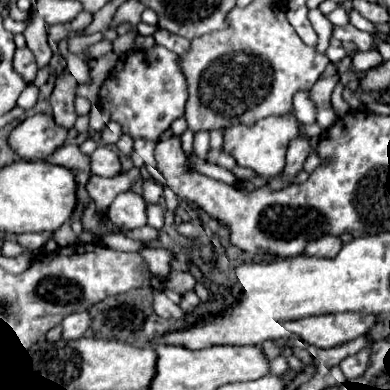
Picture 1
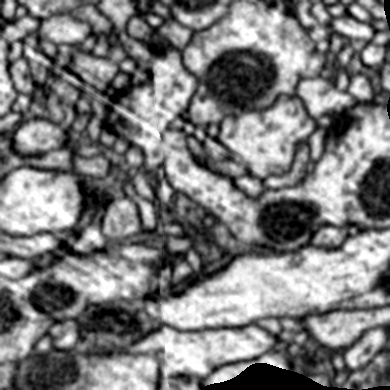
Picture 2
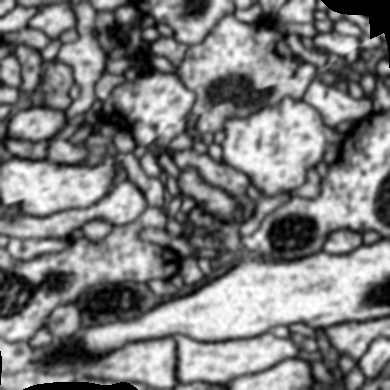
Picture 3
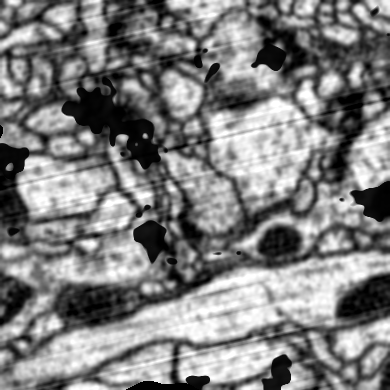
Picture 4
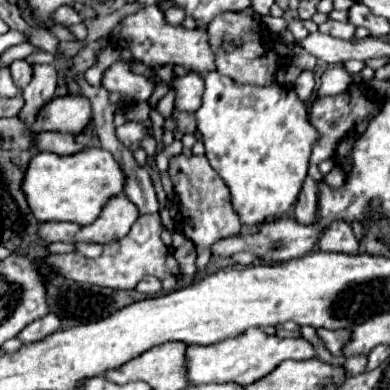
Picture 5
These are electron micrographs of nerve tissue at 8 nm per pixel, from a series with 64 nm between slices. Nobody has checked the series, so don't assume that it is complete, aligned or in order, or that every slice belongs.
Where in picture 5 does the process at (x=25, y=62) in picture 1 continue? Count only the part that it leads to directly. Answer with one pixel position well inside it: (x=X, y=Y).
(x=23, y=73)

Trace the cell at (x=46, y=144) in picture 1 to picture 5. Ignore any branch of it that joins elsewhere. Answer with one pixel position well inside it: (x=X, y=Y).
(x=70, y=113)

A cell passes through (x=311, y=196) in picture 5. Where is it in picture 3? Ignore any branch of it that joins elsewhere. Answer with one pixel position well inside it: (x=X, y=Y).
(x=312, y=190)

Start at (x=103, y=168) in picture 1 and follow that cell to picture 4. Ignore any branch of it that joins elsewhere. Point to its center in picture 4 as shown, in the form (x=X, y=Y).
(x=59, y=145)

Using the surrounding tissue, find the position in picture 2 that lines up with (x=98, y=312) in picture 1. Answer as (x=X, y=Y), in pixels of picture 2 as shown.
(x=94, y=318)

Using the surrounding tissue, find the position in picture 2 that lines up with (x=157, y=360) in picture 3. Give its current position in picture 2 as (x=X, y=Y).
(x=150, y=378)

